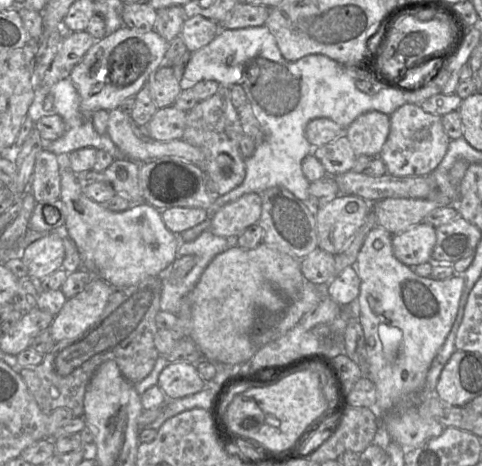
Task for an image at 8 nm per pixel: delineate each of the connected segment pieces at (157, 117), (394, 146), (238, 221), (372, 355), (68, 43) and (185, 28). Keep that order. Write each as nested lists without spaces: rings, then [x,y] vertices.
[[[171,105],[158,108],[149,123],[145,126],[146,134],[157,141],[182,139],[188,111]]]
[[[406,103],[389,117],[390,132],[379,154],[386,165],[387,173],[394,176],[431,174],[441,163],[450,143],[442,124],[442,116],[425,112],[420,104]]]
[[[259,193],[244,194],[220,208],[211,219],[210,231],[219,237],[236,239],[261,216],[262,201]]]
[[[376,225],[367,234],[358,253],[354,265],[360,278],[360,291],[357,297],[358,321],[362,326],[365,339],[364,375],[370,377],[377,389],[374,408],[379,413],[391,440],[404,449],[414,449],[438,437],[443,432],[444,426],[434,419],[420,416],[416,405],[405,406],[402,403],[423,387],[429,368],[456,319],[465,281],[460,274],[454,274],[444,280],[417,275],[411,267],[395,257],[392,236],[383,226]]]
[[[85,30],[66,33],[50,70],[57,80],[69,79],[72,69],[82,60],[96,40]]]
[[[201,15],[184,20],[180,36],[190,52],[199,50],[209,44],[220,31],[220,25]]]

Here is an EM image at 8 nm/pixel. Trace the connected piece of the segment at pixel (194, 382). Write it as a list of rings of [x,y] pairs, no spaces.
[[[175,362],[161,371],[157,385],[168,400],[174,400],[200,392],[205,388],[206,381],[195,364]]]

